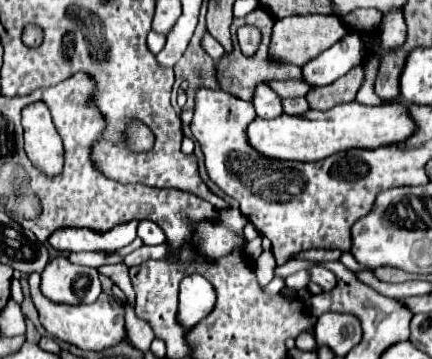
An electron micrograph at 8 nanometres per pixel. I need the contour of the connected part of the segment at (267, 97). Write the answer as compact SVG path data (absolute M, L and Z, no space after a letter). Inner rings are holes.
M259 83L255 87L255 93L253 93L253 99L251 99L253 107L255 107L255 113L263 119L273 119L273 117L279 117L281 115L281 99L279 95L265 83Z

